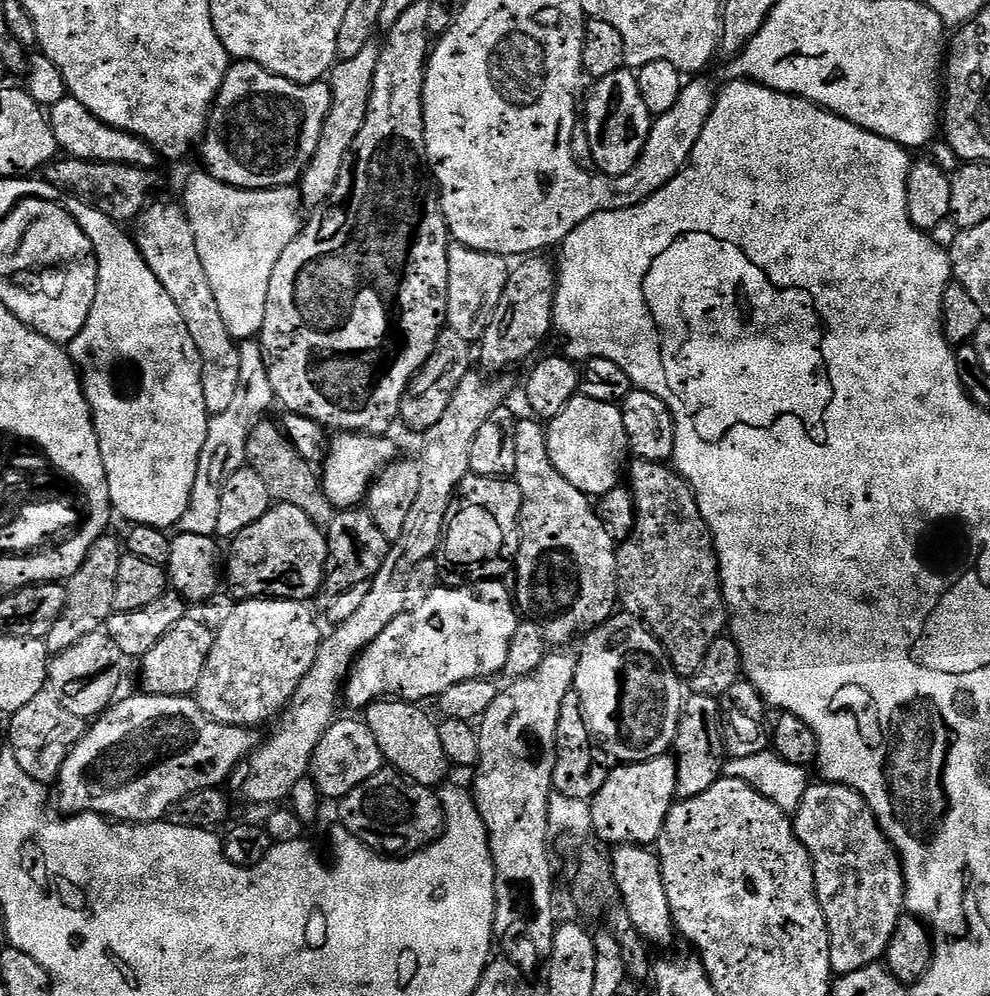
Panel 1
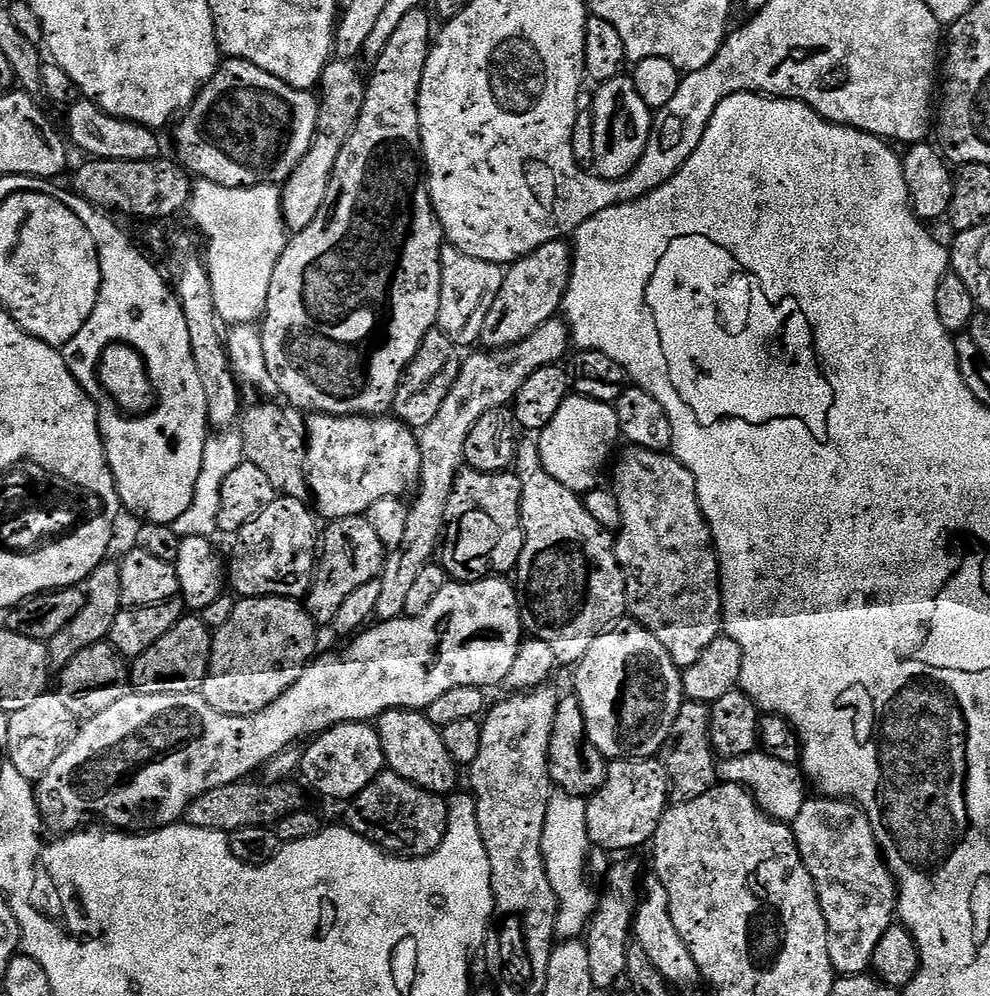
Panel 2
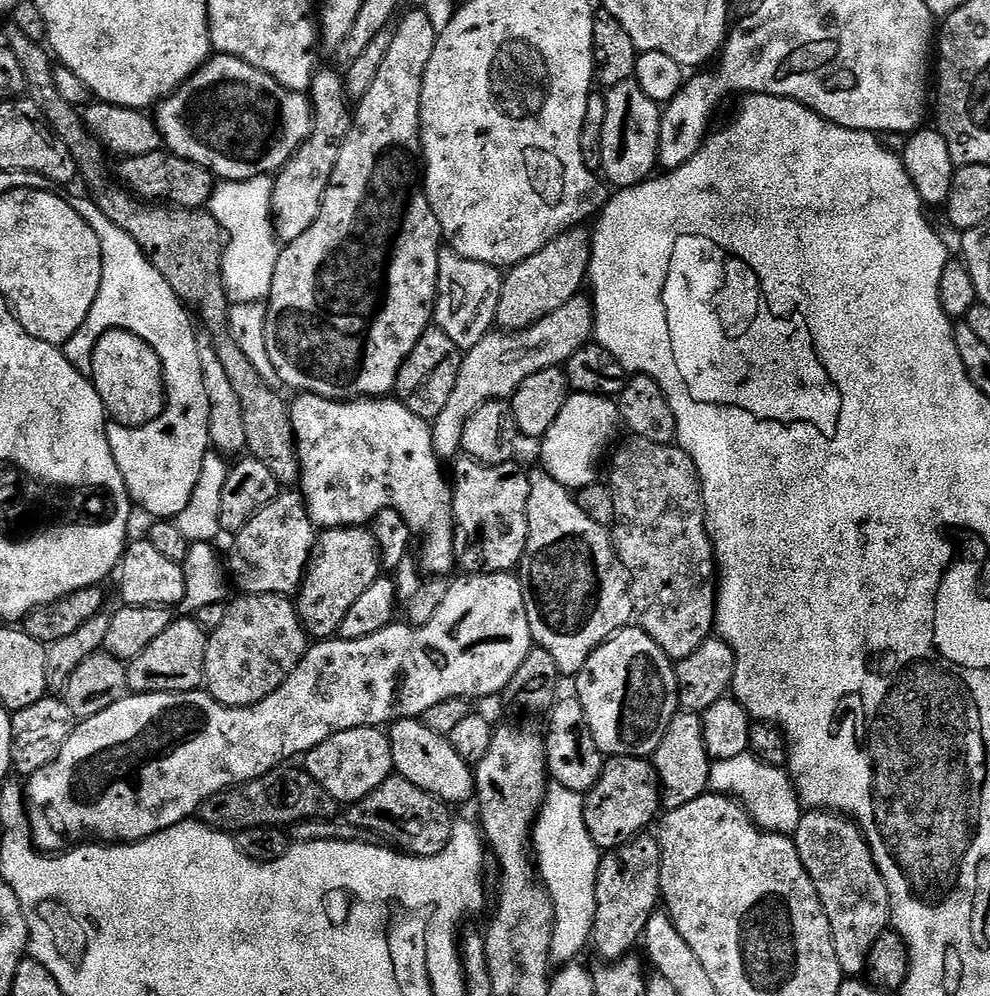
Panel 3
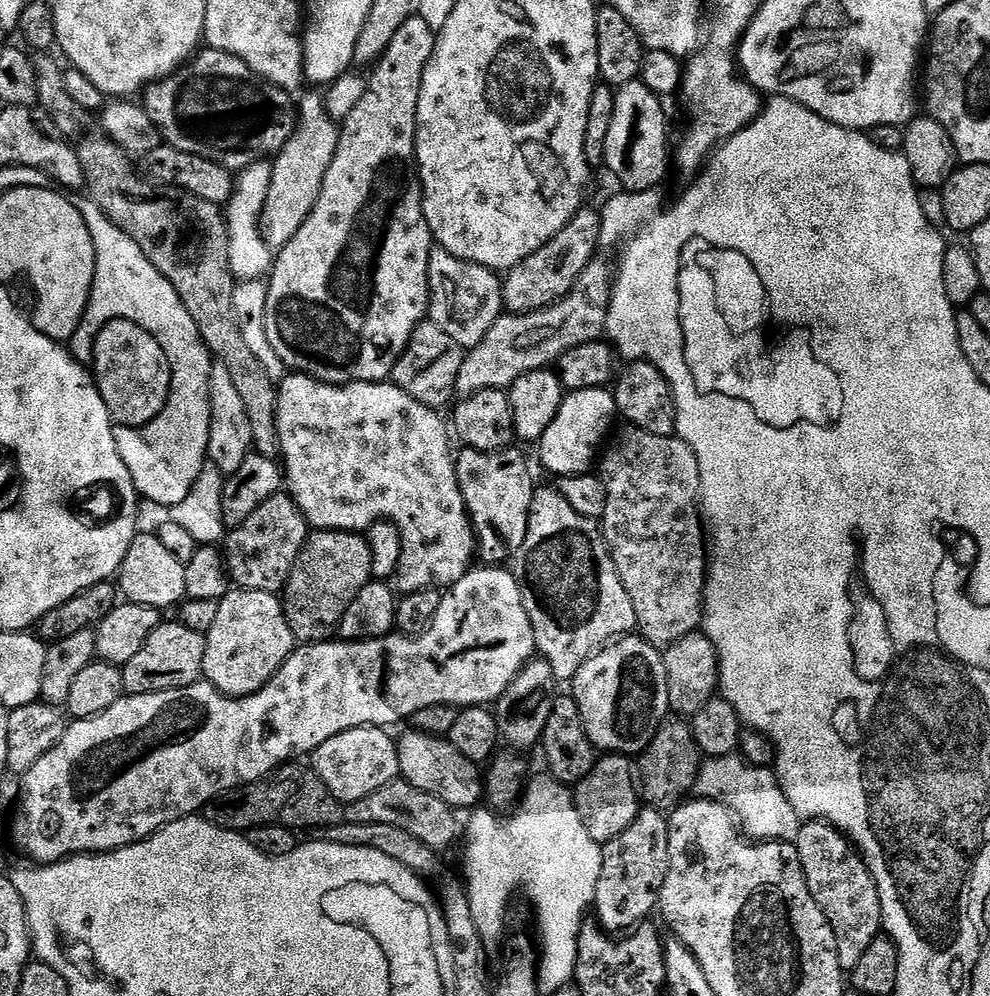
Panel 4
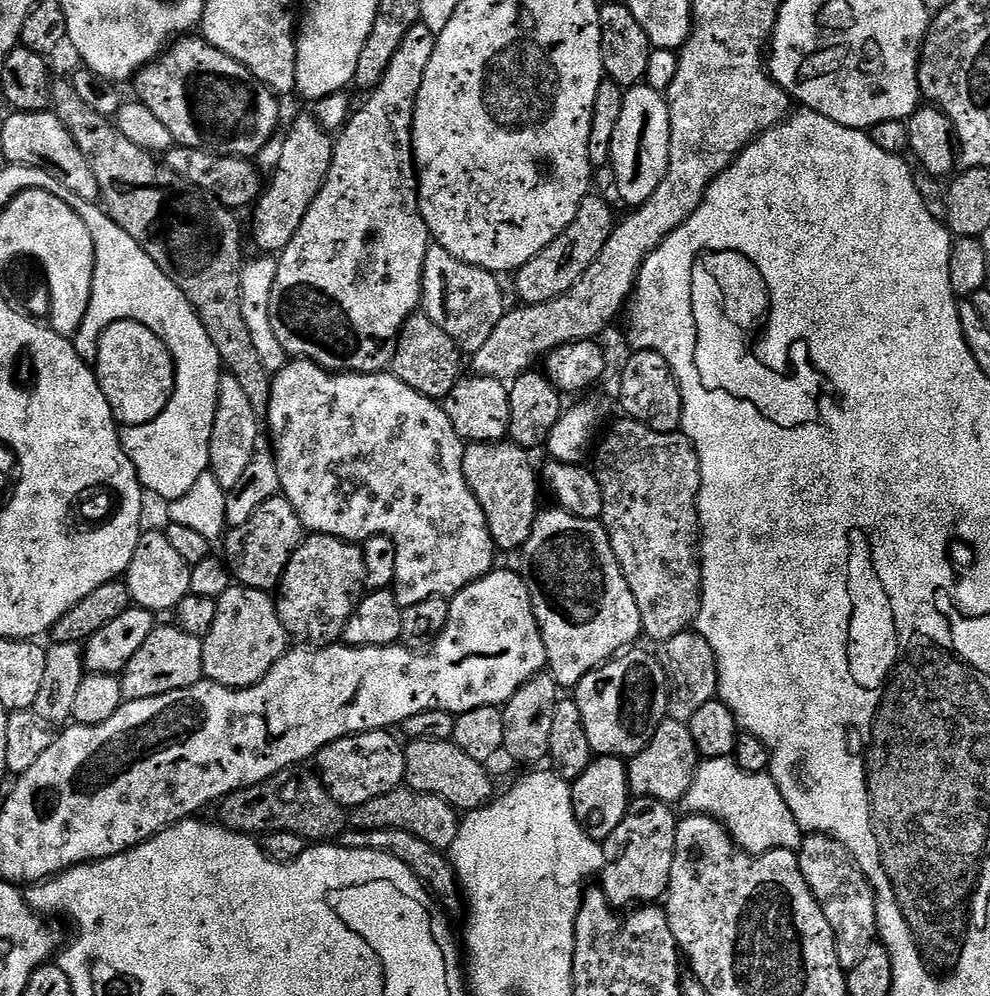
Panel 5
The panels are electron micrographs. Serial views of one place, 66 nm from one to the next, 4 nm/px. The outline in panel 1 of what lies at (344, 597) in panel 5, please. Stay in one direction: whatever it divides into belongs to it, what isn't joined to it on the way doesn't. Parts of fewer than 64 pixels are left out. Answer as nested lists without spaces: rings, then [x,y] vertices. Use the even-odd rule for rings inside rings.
[[[363,507],[346,508],[337,511],[326,525],[328,538],[328,567],[323,591],[335,598],[346,594],[359,584],[368,584],[382,570],[388,557],[390,542],[374,522],[374,518]]]

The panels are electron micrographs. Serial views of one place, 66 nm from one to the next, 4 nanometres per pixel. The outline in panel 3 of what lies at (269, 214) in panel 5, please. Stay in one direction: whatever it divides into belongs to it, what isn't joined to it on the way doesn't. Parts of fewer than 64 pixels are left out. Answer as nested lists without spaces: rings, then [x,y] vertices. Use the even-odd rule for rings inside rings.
[[[321,67],[312,77],[307,95],[312,101],[310,134],[294,153],[291,162],[275,173],[272,181],[272,229],[276,231],[281,245],[294,242],[294,238],[302,238],[302,234],[314,226],[314,218],[318,218],[322,210],[334,166],[338,166],[338,154],[352,129],[354,112],[350,107],[345,77],[340,72]]]

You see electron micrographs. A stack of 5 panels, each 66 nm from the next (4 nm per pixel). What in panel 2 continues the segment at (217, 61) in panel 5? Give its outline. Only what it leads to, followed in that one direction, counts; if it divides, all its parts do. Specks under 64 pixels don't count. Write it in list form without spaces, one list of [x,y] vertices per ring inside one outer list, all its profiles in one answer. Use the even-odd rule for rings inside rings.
[[[228,58],[221,63],[214,78],[210,78],[210,82],[206,82],[204,89],[196,95],[196,101],[192,103],[187,115],[175,125],[177,128],[174,156],[193,177],[209,180],[218,186],[280,186],[290,178],[290,174],[294,174],[294,170],[298,170],[298,162],[306,158],[316,137],[319,113],[320,101],[315,91],[295,88],[274,78],[274,74],[266,74],[266,70],[250,62]]]

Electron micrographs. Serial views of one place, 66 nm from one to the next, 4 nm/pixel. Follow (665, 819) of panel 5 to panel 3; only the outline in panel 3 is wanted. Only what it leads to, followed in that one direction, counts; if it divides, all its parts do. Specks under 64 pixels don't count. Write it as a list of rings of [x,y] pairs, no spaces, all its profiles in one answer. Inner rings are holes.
[[[641,834],[620,848],[605,851],[600,857],[596,879],[596,921],[592,927],[591,947],[604,962],[615,962],[641,943],[646,922],[662,904],[660,842],[655,835]]]

